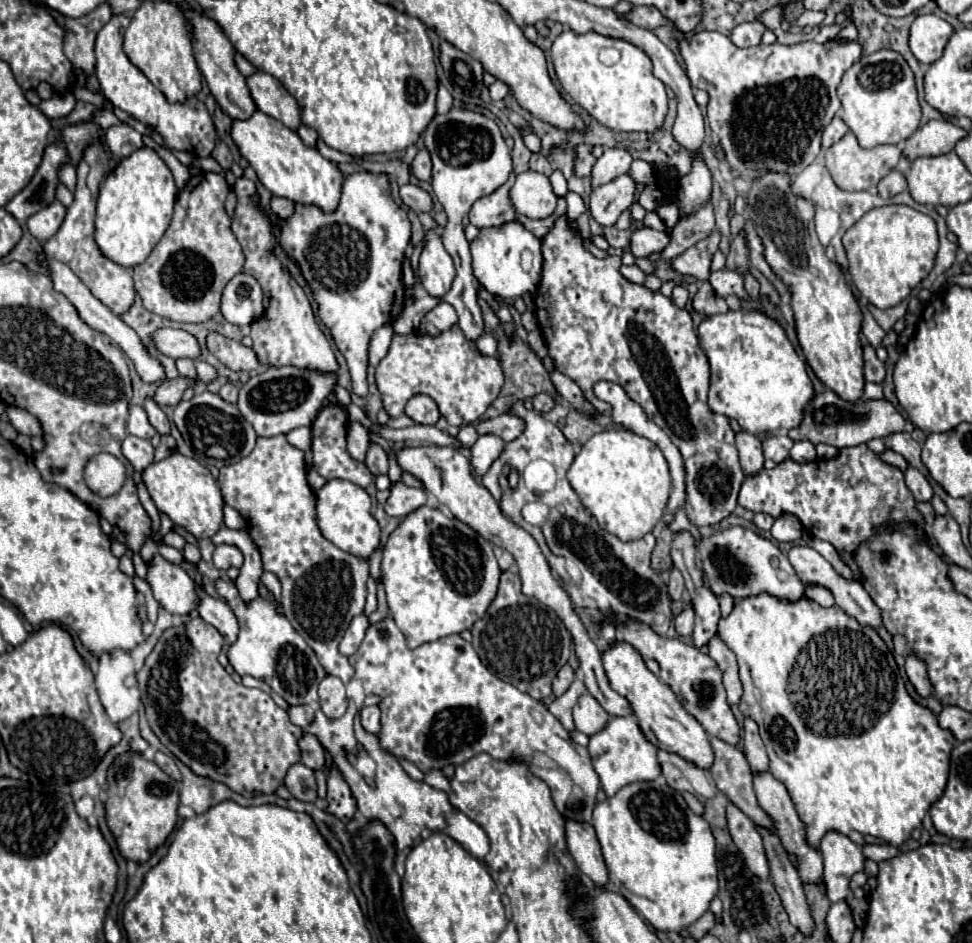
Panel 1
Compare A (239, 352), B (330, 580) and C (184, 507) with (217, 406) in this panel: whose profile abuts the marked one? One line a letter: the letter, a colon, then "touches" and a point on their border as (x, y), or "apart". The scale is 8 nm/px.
A: apart
B: touches (244, 457)
C: touches (200, 462)

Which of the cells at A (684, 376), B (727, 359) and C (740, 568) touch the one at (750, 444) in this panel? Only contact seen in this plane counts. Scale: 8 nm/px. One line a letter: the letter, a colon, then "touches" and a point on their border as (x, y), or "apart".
A: touches (738, 456)
B: touches (750, 433)
C: apart

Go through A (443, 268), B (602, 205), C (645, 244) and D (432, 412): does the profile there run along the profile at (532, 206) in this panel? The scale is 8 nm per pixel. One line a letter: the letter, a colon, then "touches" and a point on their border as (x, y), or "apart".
A: apart
B: apart
C: apart
D: apart

